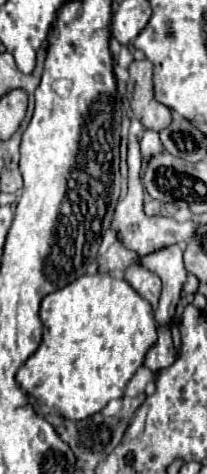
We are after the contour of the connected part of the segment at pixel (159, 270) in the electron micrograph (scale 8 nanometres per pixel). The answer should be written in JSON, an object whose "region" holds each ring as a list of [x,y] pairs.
{"region":[[[172,244],[146,256],[138,256],[138,264],[162,280],[162,296],[158,310],[154,312],[154,318],[160,326],[170,326],[176,316],[176,304],[188,274],[184,268],[182,252],[184,248],[180,244]]]}

